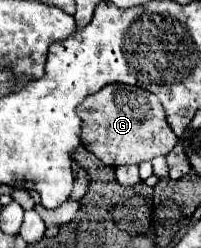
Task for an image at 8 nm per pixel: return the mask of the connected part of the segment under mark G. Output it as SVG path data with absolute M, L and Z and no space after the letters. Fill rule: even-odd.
M126 84L104 86L96 94L86 96L82 104L78 104L78 116L82 120L82 144L84 144L84 148L90 150L106 166L140 164L140 162L152 160L156 156L168 156L168 152L178 142L176 134L172 132L172 128L166 120L166 112L164 112L160 100L152 92L146 92L138 86L126 86Z

